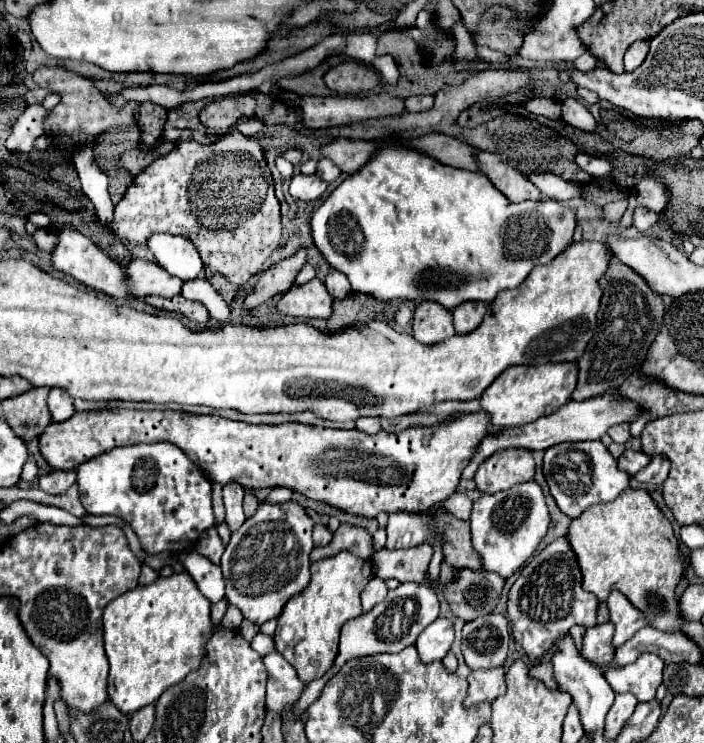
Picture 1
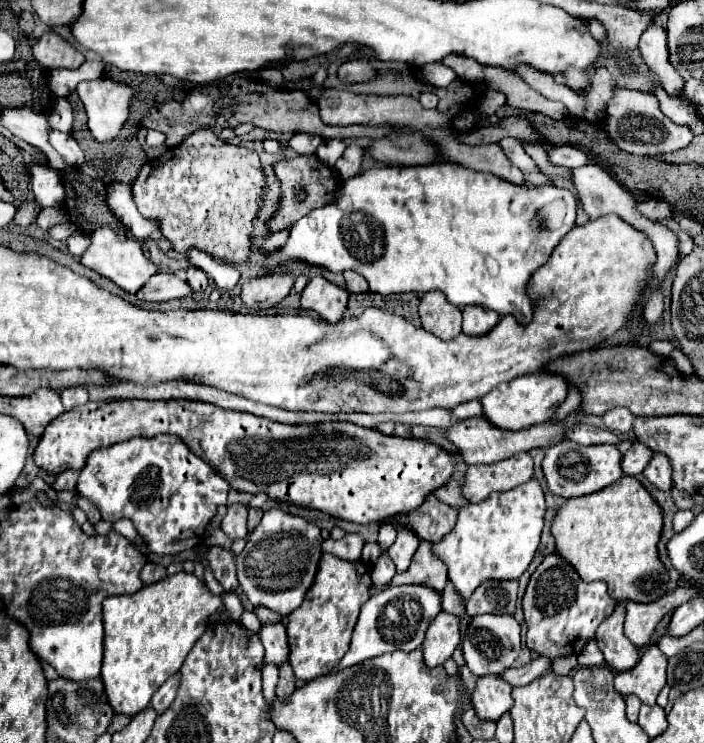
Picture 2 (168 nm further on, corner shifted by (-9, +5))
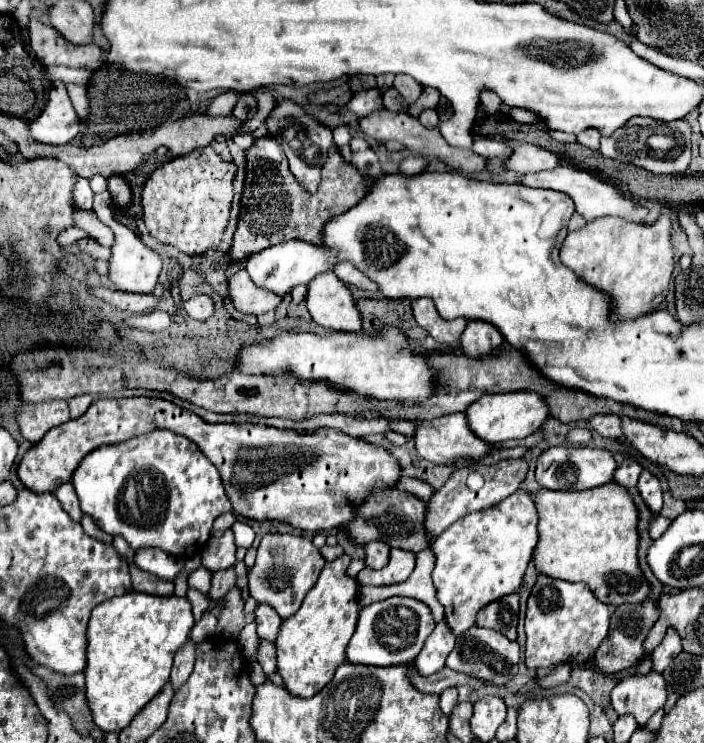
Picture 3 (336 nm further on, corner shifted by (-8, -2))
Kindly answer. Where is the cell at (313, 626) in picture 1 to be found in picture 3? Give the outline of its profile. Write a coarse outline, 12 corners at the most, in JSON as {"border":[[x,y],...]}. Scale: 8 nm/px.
{"border":[[352,558],[326,562],[282,622],[278,674],[300,698],[346,662],[360,612]]}

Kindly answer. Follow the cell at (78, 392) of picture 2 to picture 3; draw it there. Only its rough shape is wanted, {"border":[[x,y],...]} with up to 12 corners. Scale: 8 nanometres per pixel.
{"border":[[90,394],[68,400],[70,416],[82,416],[92,404]]}

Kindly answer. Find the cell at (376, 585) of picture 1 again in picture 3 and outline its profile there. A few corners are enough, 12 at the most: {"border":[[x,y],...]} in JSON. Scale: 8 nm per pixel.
{"border":[[370,542],[366,548],[366,566],[374,570],[388,564],[390,546]]}

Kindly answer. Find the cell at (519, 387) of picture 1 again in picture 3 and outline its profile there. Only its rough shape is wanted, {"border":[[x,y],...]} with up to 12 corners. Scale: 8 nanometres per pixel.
{"border":[[538,392],[478,398],[466,416],[490,444],[526,438],[548,418]]}

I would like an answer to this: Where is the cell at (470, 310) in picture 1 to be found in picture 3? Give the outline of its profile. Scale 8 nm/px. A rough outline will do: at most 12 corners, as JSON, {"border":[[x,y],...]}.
{"border":[[470,320],[460,338],[472,358],[494,352],[504,344],[498,328]]}

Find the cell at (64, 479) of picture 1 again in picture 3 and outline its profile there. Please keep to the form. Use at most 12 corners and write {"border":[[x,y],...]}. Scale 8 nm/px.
{"border":[[72,482],[58,486],[54,496],[80,522],[82,510]]}

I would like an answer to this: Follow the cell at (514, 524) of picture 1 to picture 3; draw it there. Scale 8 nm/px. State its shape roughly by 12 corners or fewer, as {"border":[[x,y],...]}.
{"border":[[528,490],[432,544],[456,636],[520,588],[538,544]]}

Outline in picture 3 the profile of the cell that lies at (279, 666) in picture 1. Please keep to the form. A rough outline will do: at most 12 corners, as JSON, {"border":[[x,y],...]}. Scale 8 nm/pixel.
{"border":[[266,604],[256,608],[260,640],[276,642],[282,618]]}

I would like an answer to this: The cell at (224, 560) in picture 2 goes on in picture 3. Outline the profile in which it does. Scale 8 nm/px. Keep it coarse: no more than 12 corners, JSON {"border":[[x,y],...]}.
{"border":[[232,566],[212,574],[212,600],[224,598],[236,586]]}

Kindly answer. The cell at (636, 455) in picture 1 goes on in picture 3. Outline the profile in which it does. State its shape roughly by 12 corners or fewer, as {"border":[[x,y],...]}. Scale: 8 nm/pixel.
{"border":[[632,458],[616,468],[614,480],[634,488],[642,474],[642,464]]}

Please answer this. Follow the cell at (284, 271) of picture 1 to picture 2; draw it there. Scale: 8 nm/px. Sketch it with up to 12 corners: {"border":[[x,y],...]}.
{"border":[[287,273],[249,279],[241,301],[251,309],[279,305],[291,291]]}

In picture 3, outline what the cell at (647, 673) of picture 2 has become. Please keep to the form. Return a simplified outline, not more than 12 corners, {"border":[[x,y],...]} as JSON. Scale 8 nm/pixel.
{"border":[[662,674],[628,676],[612,690],[612,708],[644,726],[666,702]]}

